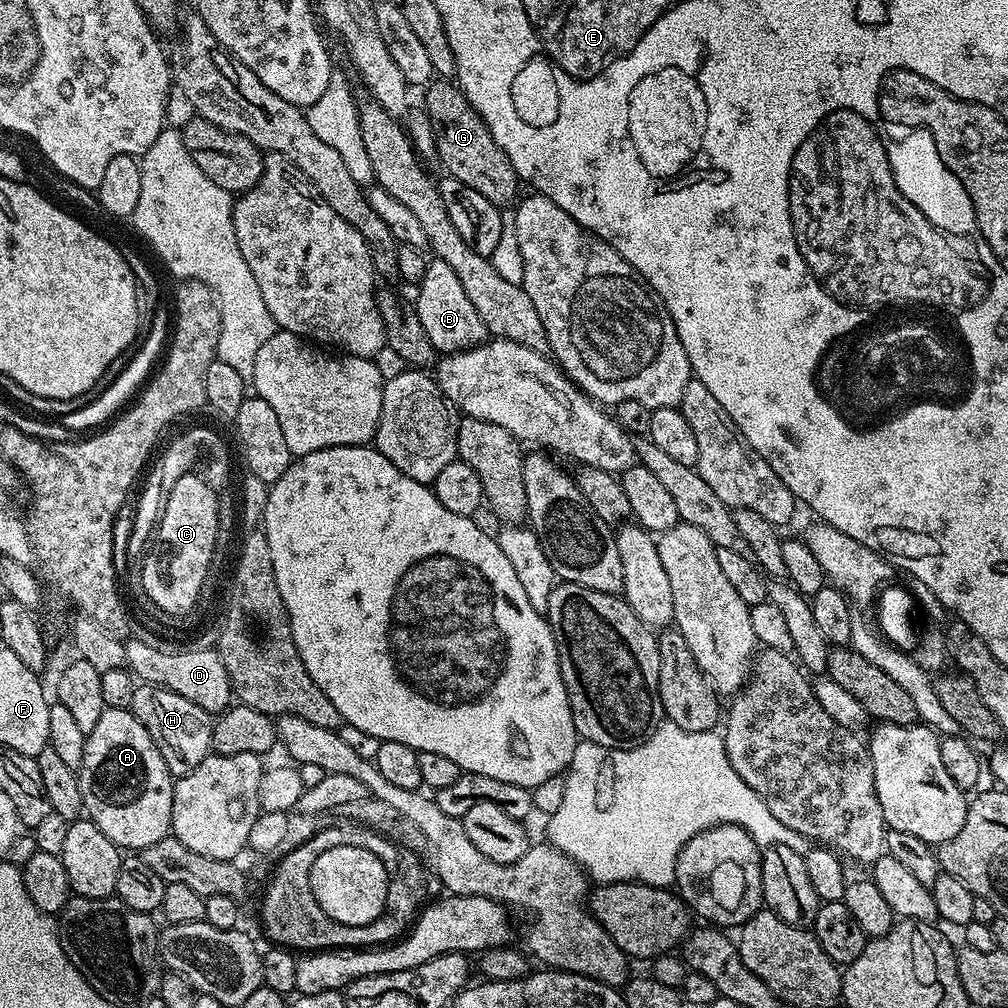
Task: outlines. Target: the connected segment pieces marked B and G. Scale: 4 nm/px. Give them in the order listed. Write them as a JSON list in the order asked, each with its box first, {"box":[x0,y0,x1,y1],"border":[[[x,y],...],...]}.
[{"box":[414,258,486,353],"border":[[[435,258],[428,260],[428,268],[424,271],[418,291],[414,297],[416,313],[422,318],[422,326],[426,326],[426,334],[430,334],[430,342],[437,353],[465,352],[467,348],[474,348],[483,344],[486,339],[484,323],[478,318],[478,310],[470,298],[466,298],[466,290],[462,290],[462,282],[458,282],[458,274],[446,266],[446,262]]]},{"box":[423,78,522,206],"border":[[[436,78],[423,89],[424,108],[428,111],[428,124],[432,127],[432,140],[436,143],[436,152],[444,163],[443,171],[466,182],[470,190],[478,190],[482,198],[487,198],[498,206],[512,206],[517,203],[516,191],[522,188],[510,158],[494,142],[486,122],[470,106],[466,94],[459,84],[448,78]]]}]

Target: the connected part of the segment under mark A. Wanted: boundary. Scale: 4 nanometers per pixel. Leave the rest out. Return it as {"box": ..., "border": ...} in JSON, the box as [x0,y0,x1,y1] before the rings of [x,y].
{"box":[78,708,174,850],"border":[[[105,708],[98,726],[84,737],[84,753],[78,769],[80,789],[87,819],[110,838],[121,850],[139,850],[154,846],[163,836],[169,835],[172,826],[172,786],[174,772],[163,752],[150,738],[146,726],[127,708]]]}

